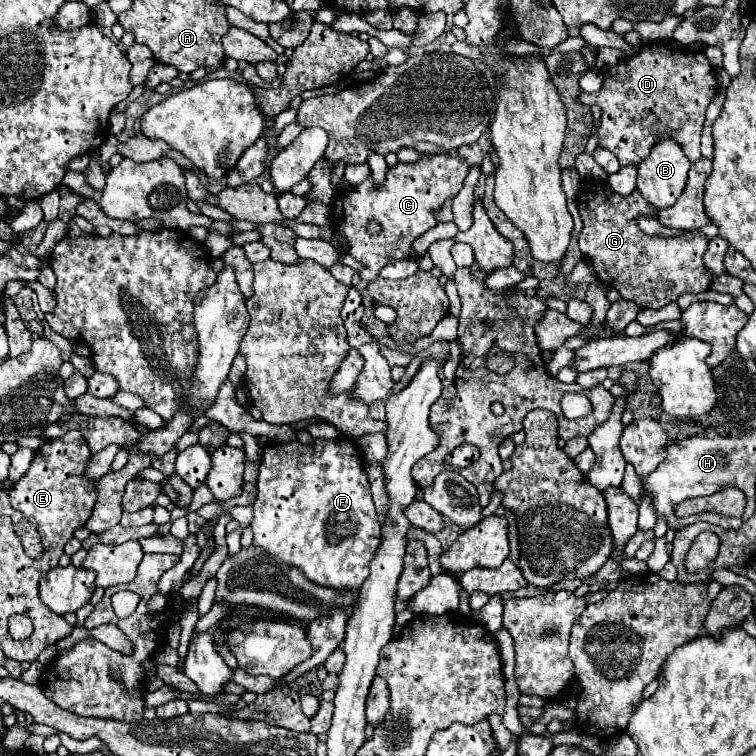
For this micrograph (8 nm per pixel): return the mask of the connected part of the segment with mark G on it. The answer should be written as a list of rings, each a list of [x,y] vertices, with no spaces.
[[[584,182],[588,186],[578,196],[578,212],[582,218],[582,232],[578,234],[580,252],[592,262],[592,268],[600,282],[616,288],[624,300],[638,304],[640,308],[662,308],[676,302],[684,292],[704,292],[712,282],[712,274],[704,268],[702,256],[708,246],[708,238],[702,230],[684,232],[680,236],[662,238],[648,236],[638,228],[638,216],[658,218],[656,208],[648,204],[638,190],[628,196],[620,196],[610,190],[606,182]]]

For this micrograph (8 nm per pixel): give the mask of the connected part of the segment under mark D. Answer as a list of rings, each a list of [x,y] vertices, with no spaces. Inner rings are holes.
[[[652,44],[652,46],[642,46],[640,54],[632,58],[620,60],[616,66],[612,66],[606,72],[602,90],[596,94],[586,94],[582,92],[578,96],[580,102],[586,106],[598,104],[602,108],[602,120],[600,120],[600,146],[616,154],[622,166],[626,164],[640,164],[648,154],[650,148],[662,140],[662,138],[672,138],[676,140],[686,158],[690,162],[700,160],[700,136],[702,136],[702,124],[704,124],[704,112],[710,104],[710,100],[716,94],[716,74],[714,68],[710,66],[708,58],[700,48],[684,48],[684,46],[668,46],[668,44]]]

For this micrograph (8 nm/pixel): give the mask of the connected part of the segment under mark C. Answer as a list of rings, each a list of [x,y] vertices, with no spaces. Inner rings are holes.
[[[458,154],[420,156],[420,160],[412,164],[398,162],[396,166],[388,166],[382,184],[374,184],[368,176],[360,186],[338,194],[332,204],[334,228],[346,240],[348,254],[364,264],[364,270],[358,272],[362,280],[372,282],[378,278],[382,266],[414,256],[410,248],[412,242],[436,226],[432,210],[440,208],[448,198],[454,198],[462,190],[466,176],[468,162]],[[370,220],[382,226],[380,234],[374,236],[368,232]]]

